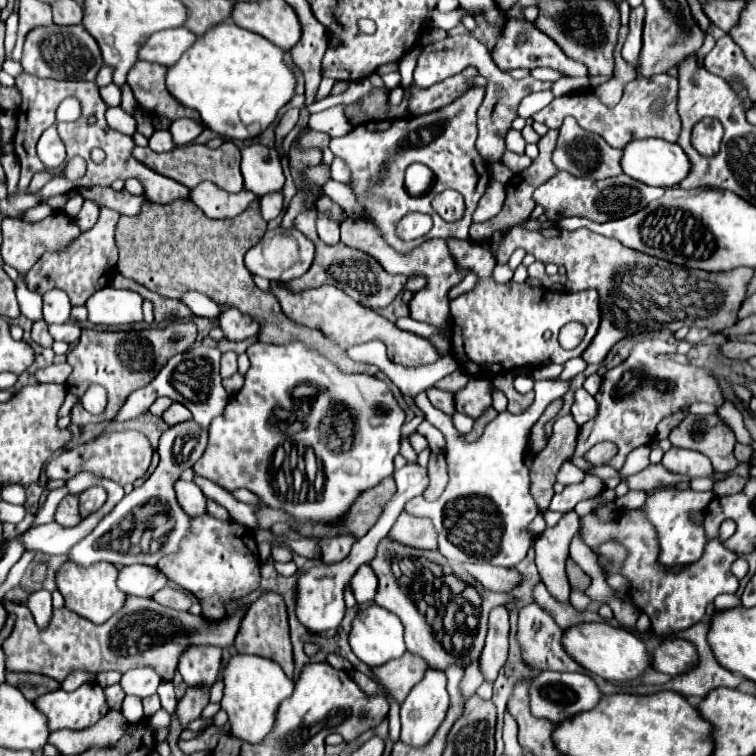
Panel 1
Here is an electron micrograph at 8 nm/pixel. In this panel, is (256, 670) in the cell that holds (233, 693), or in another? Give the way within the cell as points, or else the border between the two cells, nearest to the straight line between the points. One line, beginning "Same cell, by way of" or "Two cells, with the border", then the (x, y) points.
Same cell, by way of (243, 683)

